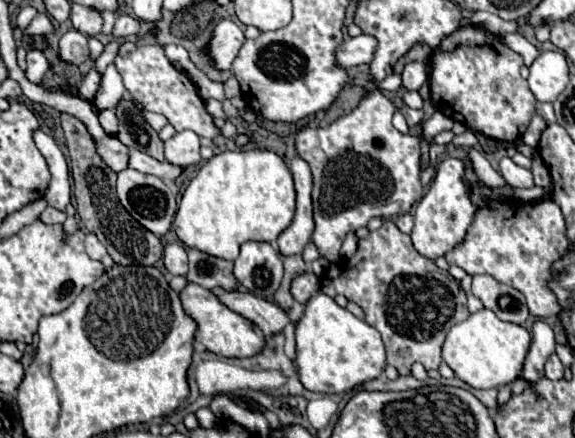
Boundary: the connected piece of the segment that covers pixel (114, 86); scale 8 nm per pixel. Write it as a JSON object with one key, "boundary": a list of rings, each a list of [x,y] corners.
{"boundary":[[[109,64],[105,74],[103,74],[103,80],[101,80],[101,86],[99,86],[97,94],[89,102],[91,102],[93,110],[99,114],[103,110],[115,110],[117,102],[121,102],[123,96],[125,96],[123,80],[121,80],[119,72],[115,70],[115,66]]]}

